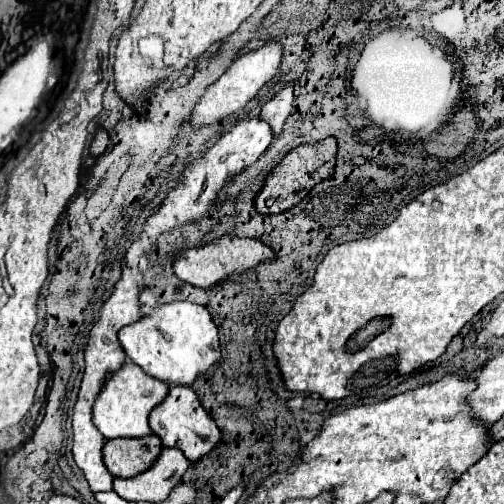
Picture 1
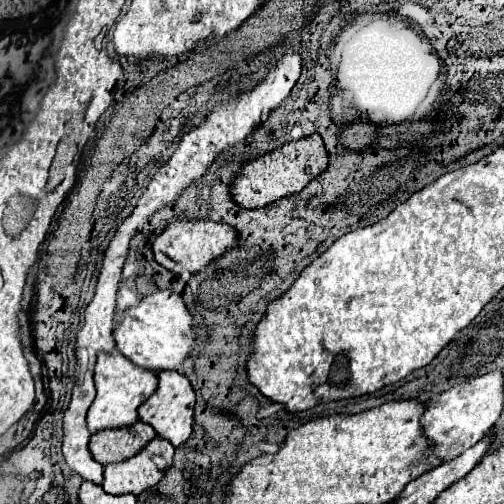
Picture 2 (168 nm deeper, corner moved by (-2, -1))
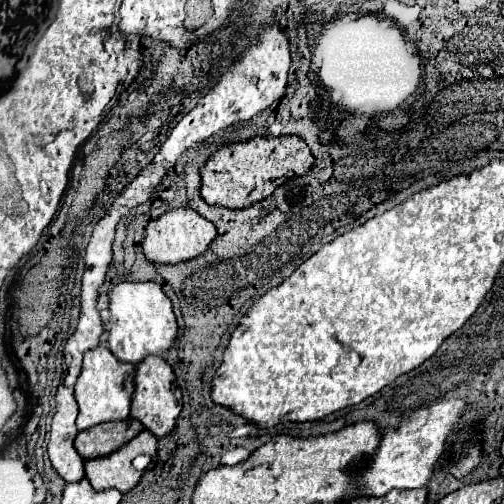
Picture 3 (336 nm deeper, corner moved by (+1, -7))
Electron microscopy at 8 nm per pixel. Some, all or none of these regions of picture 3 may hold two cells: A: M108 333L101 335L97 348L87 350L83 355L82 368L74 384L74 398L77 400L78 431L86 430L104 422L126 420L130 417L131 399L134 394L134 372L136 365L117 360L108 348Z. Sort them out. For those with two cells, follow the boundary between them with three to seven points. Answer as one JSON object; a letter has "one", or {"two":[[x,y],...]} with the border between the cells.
{"A":"one"}

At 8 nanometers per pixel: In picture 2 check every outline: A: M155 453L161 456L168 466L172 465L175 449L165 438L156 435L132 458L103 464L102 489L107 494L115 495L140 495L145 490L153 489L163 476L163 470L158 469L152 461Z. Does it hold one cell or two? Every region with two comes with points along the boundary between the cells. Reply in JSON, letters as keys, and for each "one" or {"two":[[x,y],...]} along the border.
{"A":"one"}

